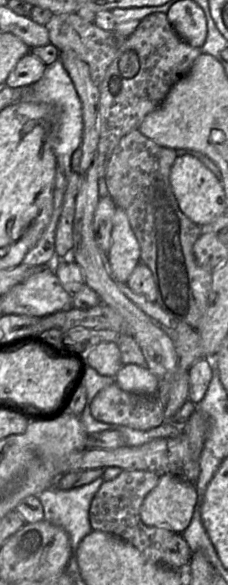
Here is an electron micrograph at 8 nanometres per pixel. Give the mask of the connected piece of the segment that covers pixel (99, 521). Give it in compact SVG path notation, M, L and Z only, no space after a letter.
M123 470L116 478L104 481L95 494L89 509L89 520L93 530L118 536L135 546L150 560L168 566L162 556L162 543L174 532L150 526L140 518L140 506L145 496L158 484L160 475L147 470Z

